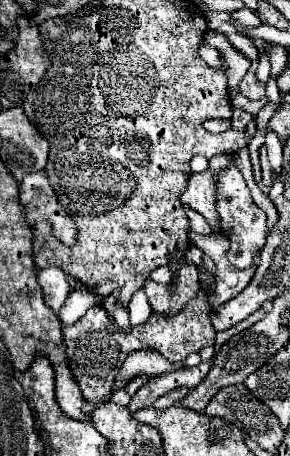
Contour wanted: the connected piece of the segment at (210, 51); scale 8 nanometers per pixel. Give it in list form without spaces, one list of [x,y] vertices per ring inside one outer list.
[[[202,43],[202,45],[200,45],[200,57],[202,57],[210,67],[214,67],[214,69],[218,69],[218,71],[226,71],[219,51],[216,48],[210,47],[208,43]]]

